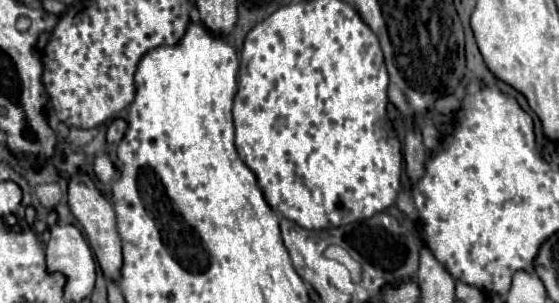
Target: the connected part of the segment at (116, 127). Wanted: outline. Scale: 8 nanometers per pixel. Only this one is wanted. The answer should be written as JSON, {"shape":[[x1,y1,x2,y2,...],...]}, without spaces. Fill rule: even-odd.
{"shape":[[123,118,113,120,113,122,109,124,109,128,107,128,107,144,109,144,109,146,111,146,111,144,117,144,117,142,123,138,125,128,127,128,127,122,125,122]]}

